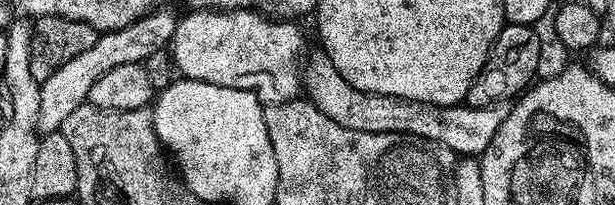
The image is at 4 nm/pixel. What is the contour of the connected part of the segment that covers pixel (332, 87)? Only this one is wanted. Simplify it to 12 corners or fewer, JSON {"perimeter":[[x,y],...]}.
{"perimeter":[[324,52],[308,101],[355,132],[410,134],[480,156],[506,111],[363,92]]}

